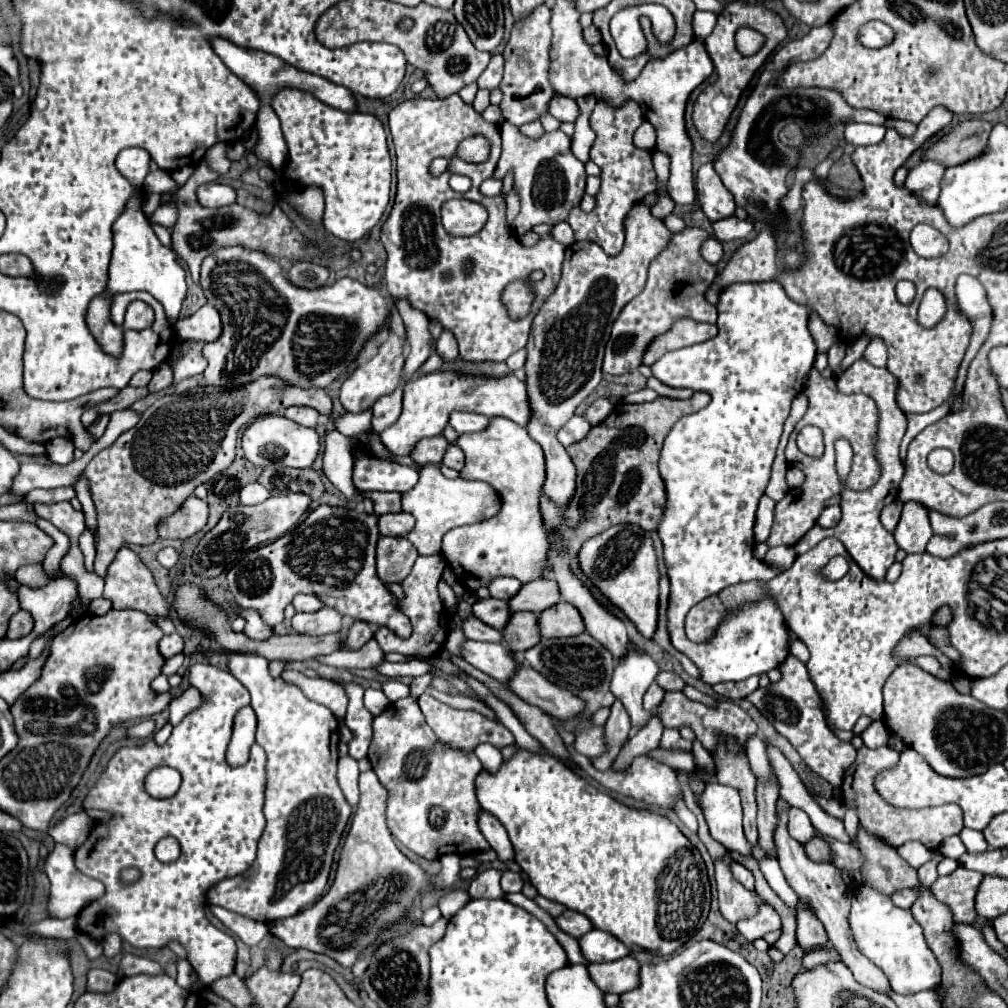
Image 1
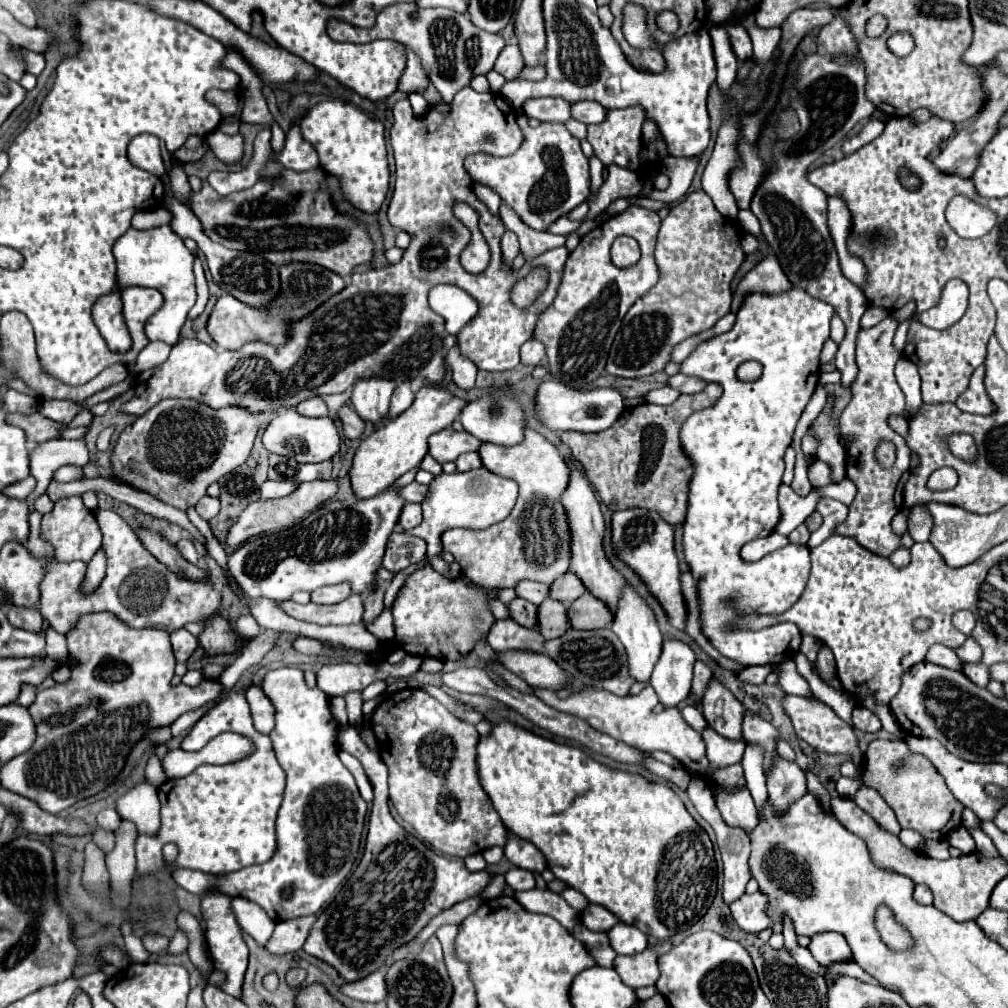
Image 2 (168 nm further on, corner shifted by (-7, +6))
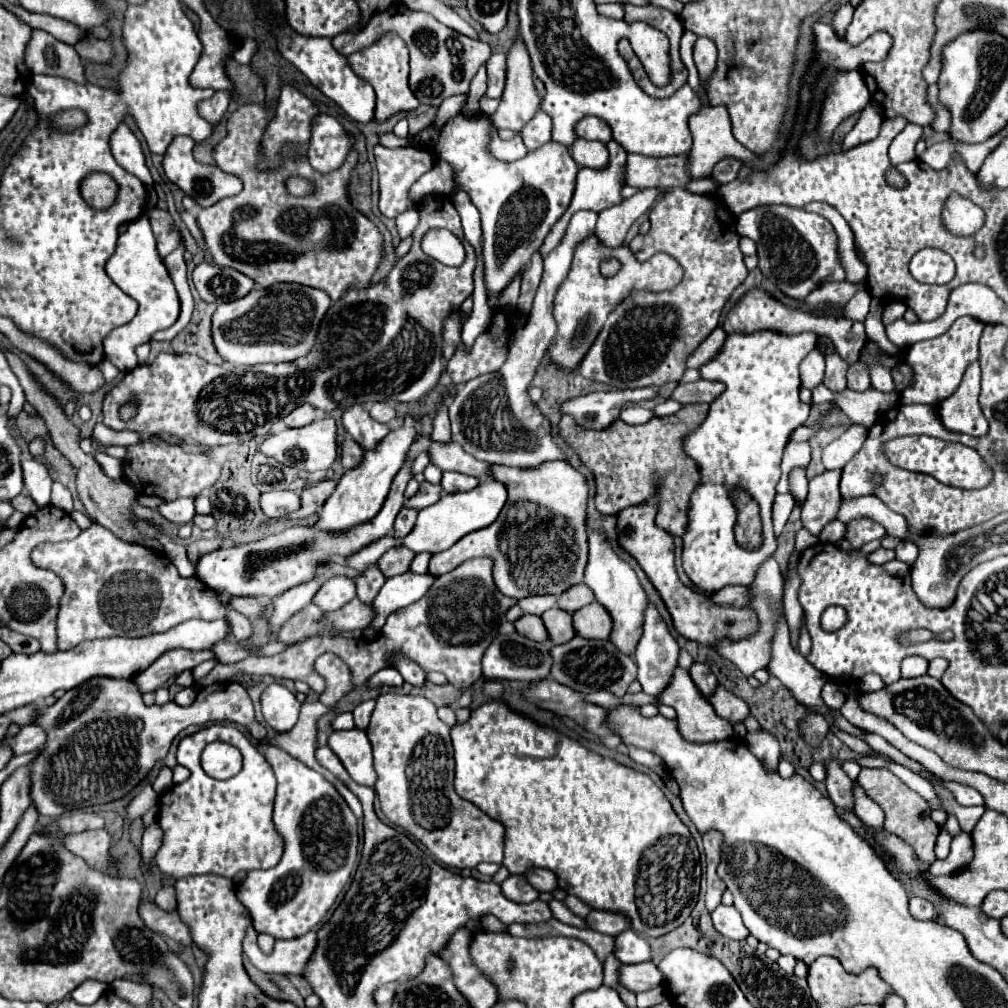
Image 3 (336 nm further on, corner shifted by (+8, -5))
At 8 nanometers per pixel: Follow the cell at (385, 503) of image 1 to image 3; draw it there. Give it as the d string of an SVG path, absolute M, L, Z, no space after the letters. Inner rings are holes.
M423 481L419 491L405 503L407 507L417 507L417 509L423 509L423 507L429 507L433 503L437 503L443 495L443 489L441 485L433 485L429 481Z

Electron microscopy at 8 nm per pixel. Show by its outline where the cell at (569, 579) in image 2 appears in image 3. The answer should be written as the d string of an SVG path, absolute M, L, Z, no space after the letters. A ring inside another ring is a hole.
M581 583L581 585L575 585L575 587L571 587L569 591L565 591L565 593L561 595L561 599L557 601L557 607L561 607L561 609L573 613L573 611L585 607L585 603L593 603L593 601L595 601L593 591L591 591L587 585Z

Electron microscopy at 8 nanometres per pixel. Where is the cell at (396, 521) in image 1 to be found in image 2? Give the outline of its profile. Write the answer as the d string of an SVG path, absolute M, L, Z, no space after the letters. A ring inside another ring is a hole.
M404 504L400 520L398 520L398 528L402 530L412 530L414 526L418 526L422 520L422 508L420 504Z

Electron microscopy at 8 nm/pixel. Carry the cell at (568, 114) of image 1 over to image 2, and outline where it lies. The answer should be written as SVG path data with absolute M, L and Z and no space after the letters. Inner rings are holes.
M582 100L582 102L574 102L570 104L570 114L574 120L580 120L584 124L598 124L604 120L606 116L606 108L598 102L588 102L588 100Z

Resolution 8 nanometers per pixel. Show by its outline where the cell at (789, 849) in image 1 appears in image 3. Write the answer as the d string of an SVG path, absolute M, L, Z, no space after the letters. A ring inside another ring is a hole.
M765 729L749 731L745 735L745 741L747 741L749 751L753 751L753 755L757 755L767 767L777 769L777 759L781 755L781 749L779 749L779 741L773 733L769 733Z

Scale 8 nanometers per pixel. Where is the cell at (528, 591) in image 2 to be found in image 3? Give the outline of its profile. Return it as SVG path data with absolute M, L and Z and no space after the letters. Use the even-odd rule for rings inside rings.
M533 595L519 601L523 613L535 613L535 615L541 615L555 605L557 605L557 595Z

